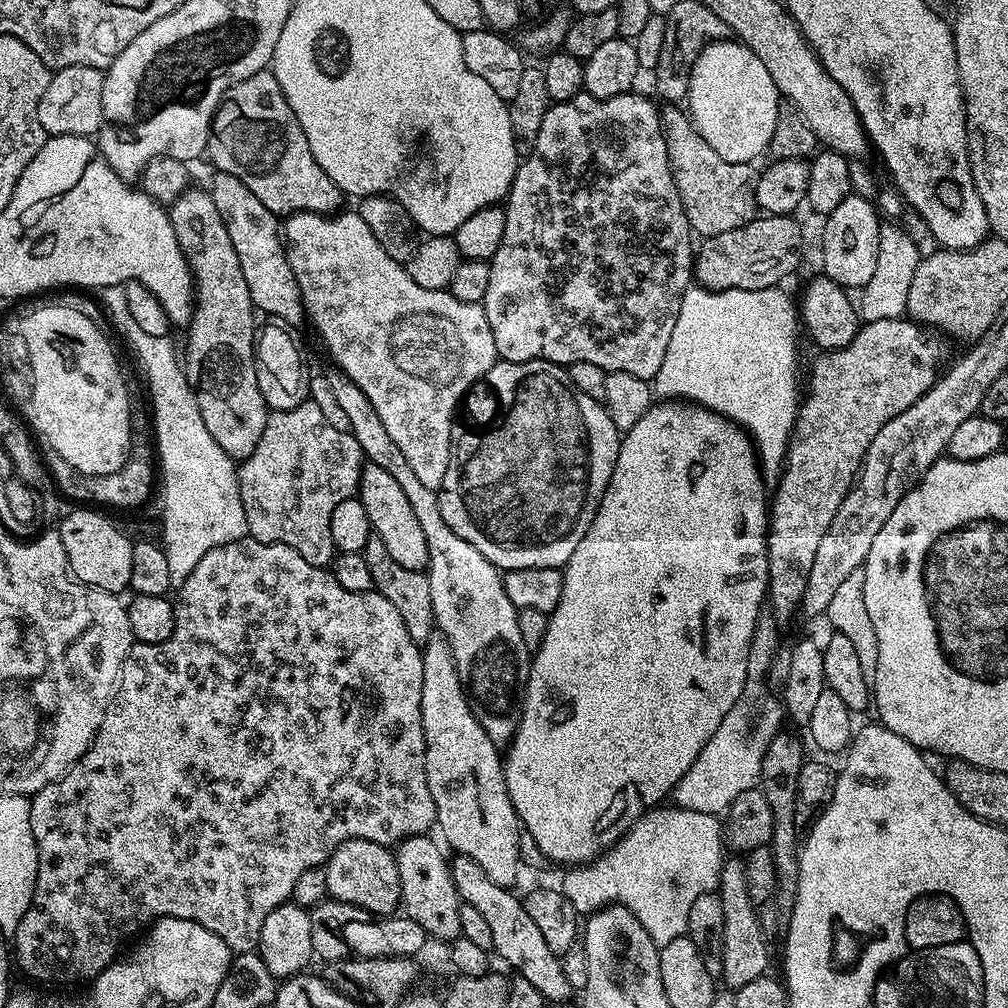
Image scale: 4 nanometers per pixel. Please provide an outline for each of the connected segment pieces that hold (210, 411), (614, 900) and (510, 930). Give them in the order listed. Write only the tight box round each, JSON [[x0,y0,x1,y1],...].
[[167,186,270,461],[558,806,726,946],[450,855,570,1001]]

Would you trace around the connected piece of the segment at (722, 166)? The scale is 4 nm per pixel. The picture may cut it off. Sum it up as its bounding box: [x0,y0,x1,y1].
[659,106,757,237]

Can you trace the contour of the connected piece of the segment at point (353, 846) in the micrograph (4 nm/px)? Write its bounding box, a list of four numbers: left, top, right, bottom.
[323,840,400,918]

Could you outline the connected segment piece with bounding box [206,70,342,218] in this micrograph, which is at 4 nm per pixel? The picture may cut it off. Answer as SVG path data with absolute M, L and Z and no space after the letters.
M270 70L250 74L250 78L242 78L225 92L216 113L212 115L212 129L208 132L207 159L212 159L216 172L234 174L234 178L242 178L246 190L266 206L266 210L275 212L277 217L287 218L293 212L317 212L330 216L341 211L342 193L334 182L330 182L330 174L314 162L314 154L310 154L310 142L306 142L306 134L294 114L290 110L290 102L286 102L286 94L282 94L282 86L278 86L278 78Z

